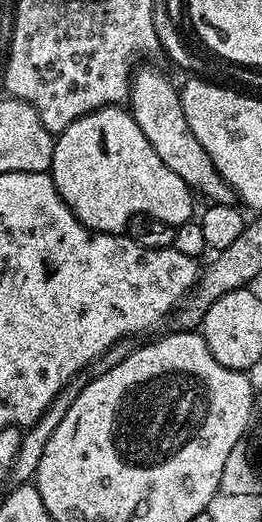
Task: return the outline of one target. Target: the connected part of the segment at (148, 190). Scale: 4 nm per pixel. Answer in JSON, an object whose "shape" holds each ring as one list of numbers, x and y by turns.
{"shape":[[106,105,104,109,69,123,69,127,55,137,53,163,49,172,69,211,73,211,75,218,86,229,92,229,95,233,123,233,137,217,161,219,161,223,174,226,184,225,192,220,194,214,191,212,195,209,196,198,185,179,180,179,170,167,165,167,130,112,118,105]]}

